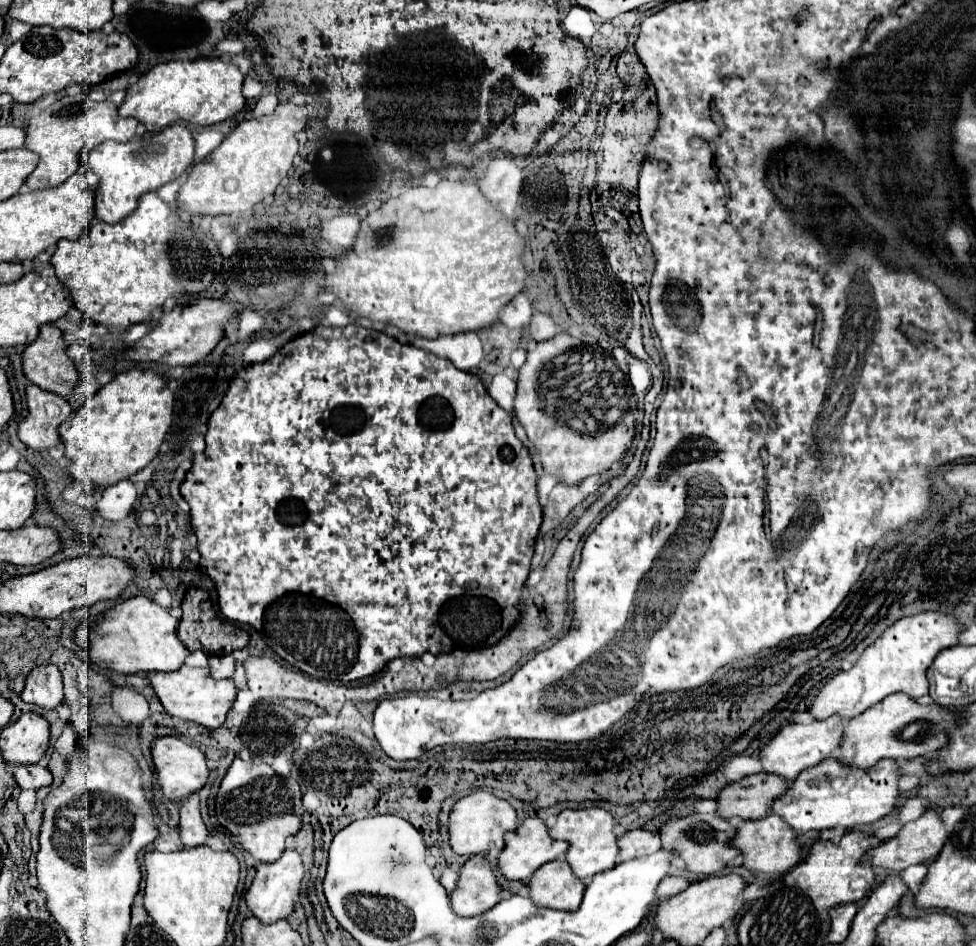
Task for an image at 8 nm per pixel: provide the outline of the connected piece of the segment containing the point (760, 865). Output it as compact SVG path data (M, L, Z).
M773 813L757 821L739 821L731 845L741 851L743 865L753 873L785 875L791 867L795 867L795 863L801 861L801 847L795 843L793 829Z

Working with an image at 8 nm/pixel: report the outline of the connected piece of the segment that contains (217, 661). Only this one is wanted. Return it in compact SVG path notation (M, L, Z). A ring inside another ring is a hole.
M213 655L209 657L209 669L215 679L229 679L235 673L235 661L231 655Z

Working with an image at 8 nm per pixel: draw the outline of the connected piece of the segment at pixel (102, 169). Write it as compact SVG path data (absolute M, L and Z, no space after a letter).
M171 125L155 135L145 135L127 143L103 141L89 149L81 159L81 165L91 169L101 179L95 193L95 217L103 223L119 223L125 215L129 215L129 211L133 211L133 207L137 207L137 199L143 193L157 191L165 183L181 177L193 163L193 153L193 133L185 125Z

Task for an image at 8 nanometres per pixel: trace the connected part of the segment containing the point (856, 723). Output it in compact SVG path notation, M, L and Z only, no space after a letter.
M895 693L849 719L835 757L847 767L869 769L879 759L915 759L933 755L947 743L947 729L955 727L955 721L957 717L953 711L943 709L941 705L919 705L915 699L909 699L909 695Z

